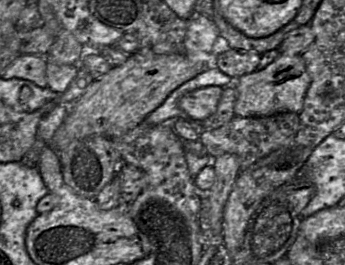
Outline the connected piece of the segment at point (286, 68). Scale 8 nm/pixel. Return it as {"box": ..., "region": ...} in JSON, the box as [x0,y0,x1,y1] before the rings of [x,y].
{"box":[232,53,311,117],"region":[[[280,53],[264,69],[241,76],[233,81],[232,84],[238,91],[234,114],[238,117],[263,117],[283,112],[300,113],[310,83],[311,78],[301,55],[284,55]]]}

